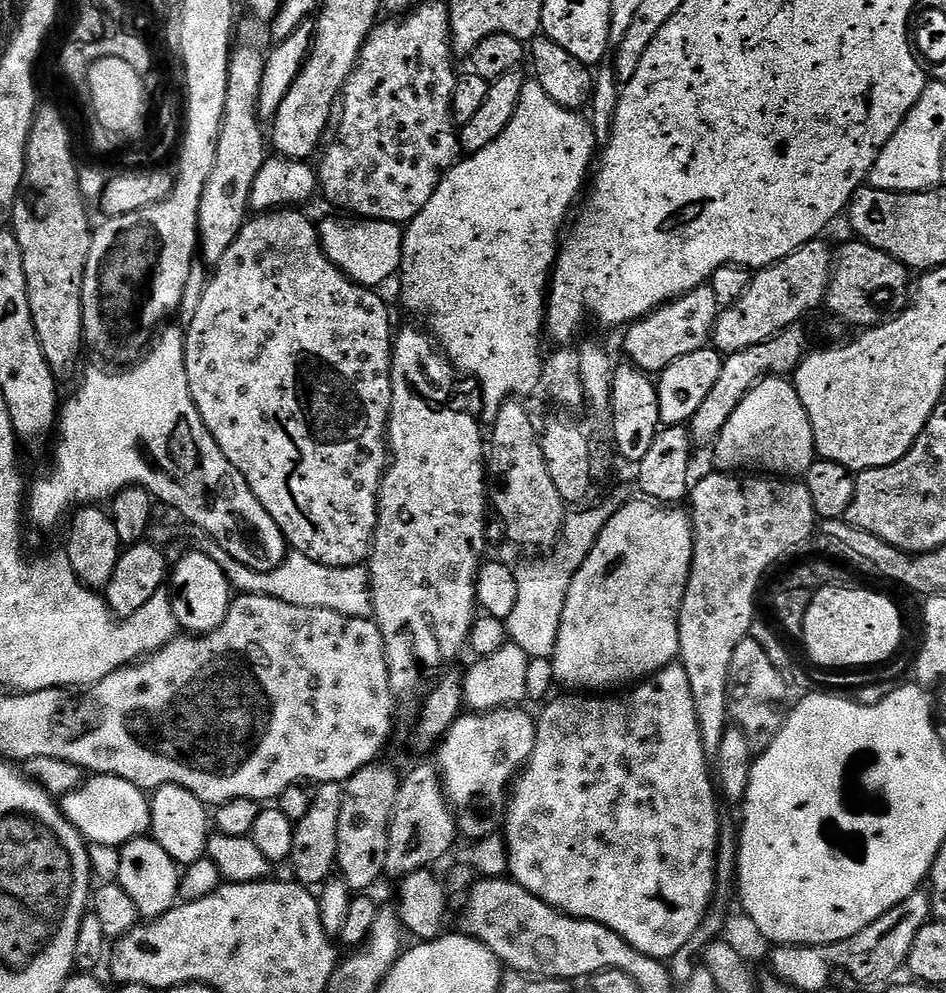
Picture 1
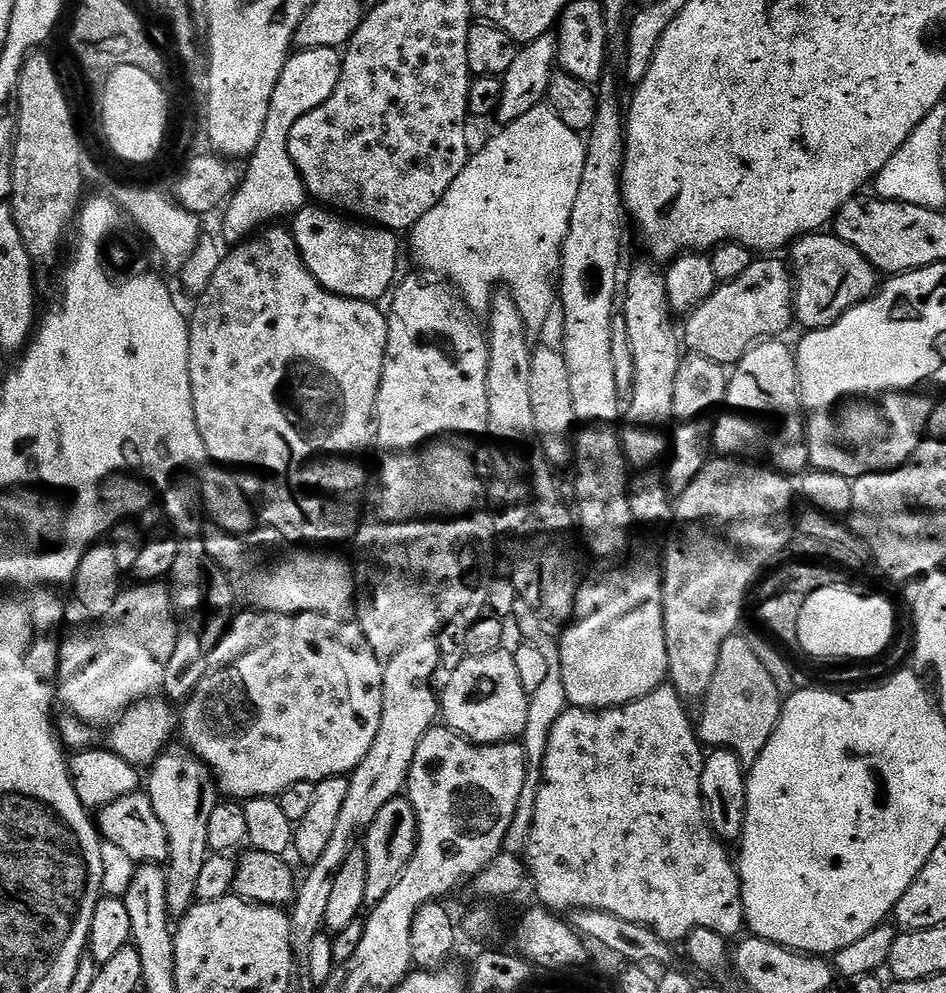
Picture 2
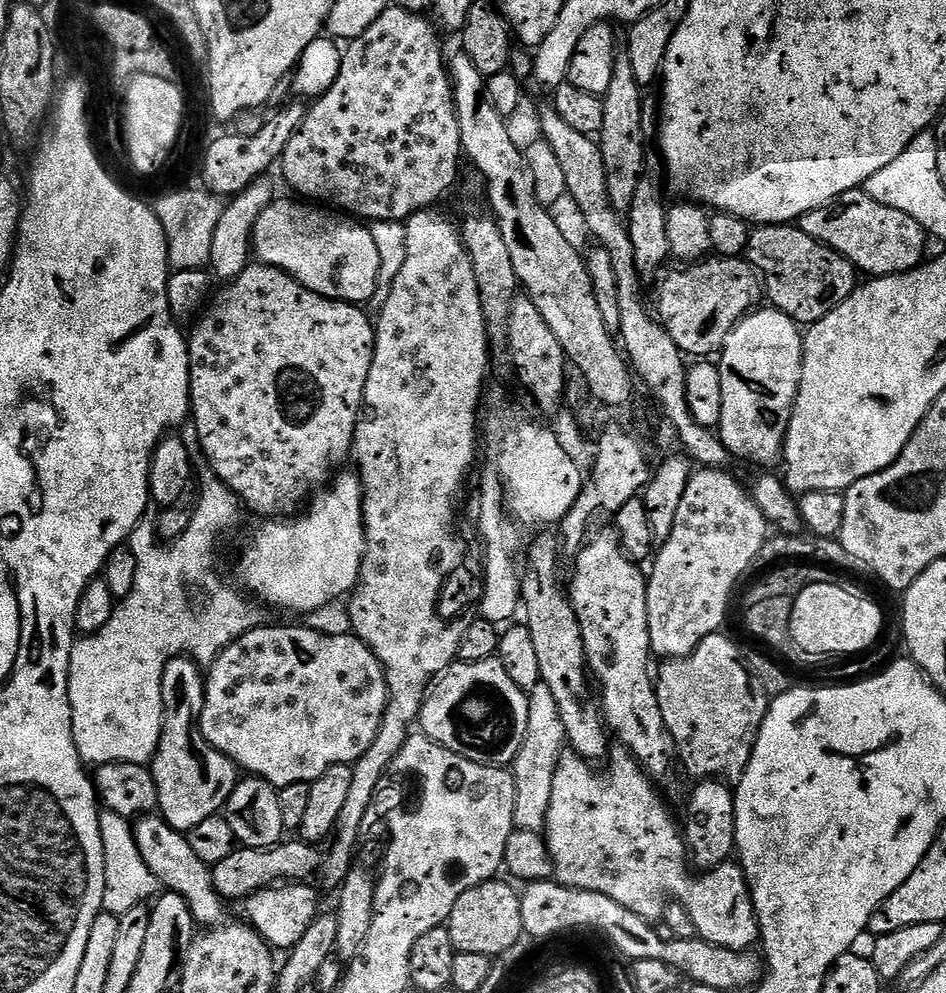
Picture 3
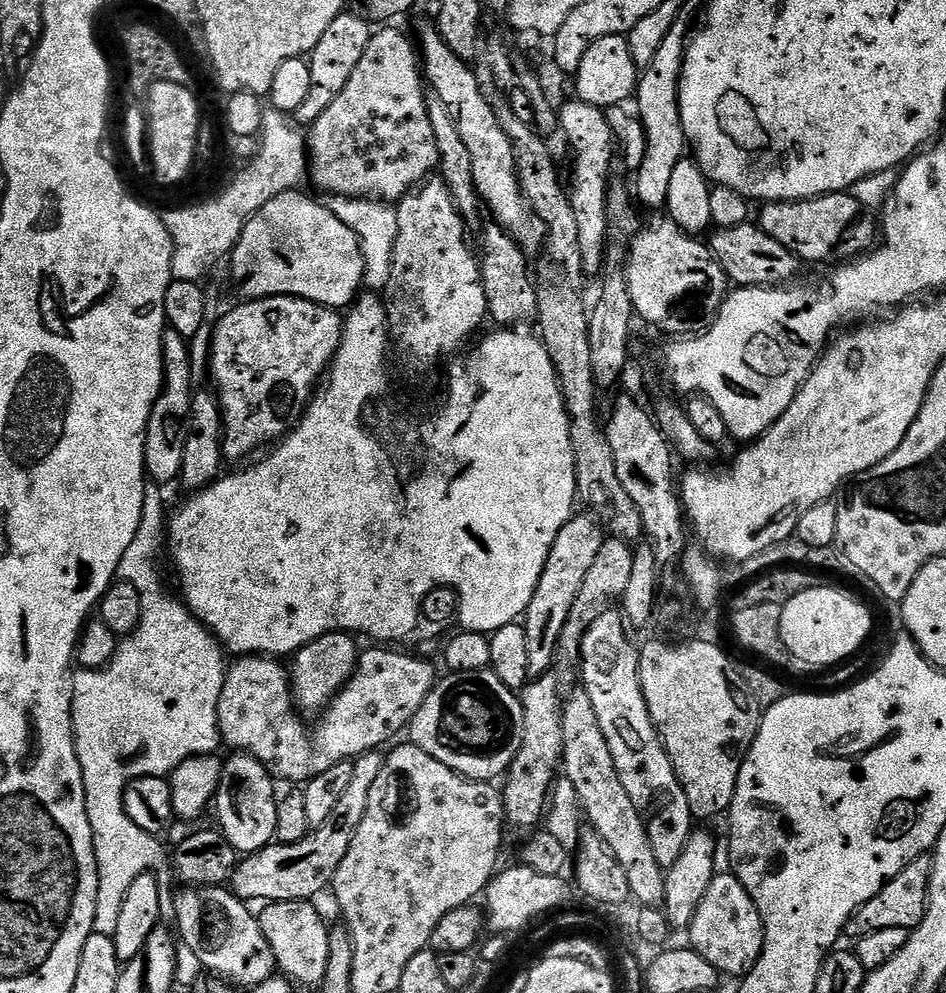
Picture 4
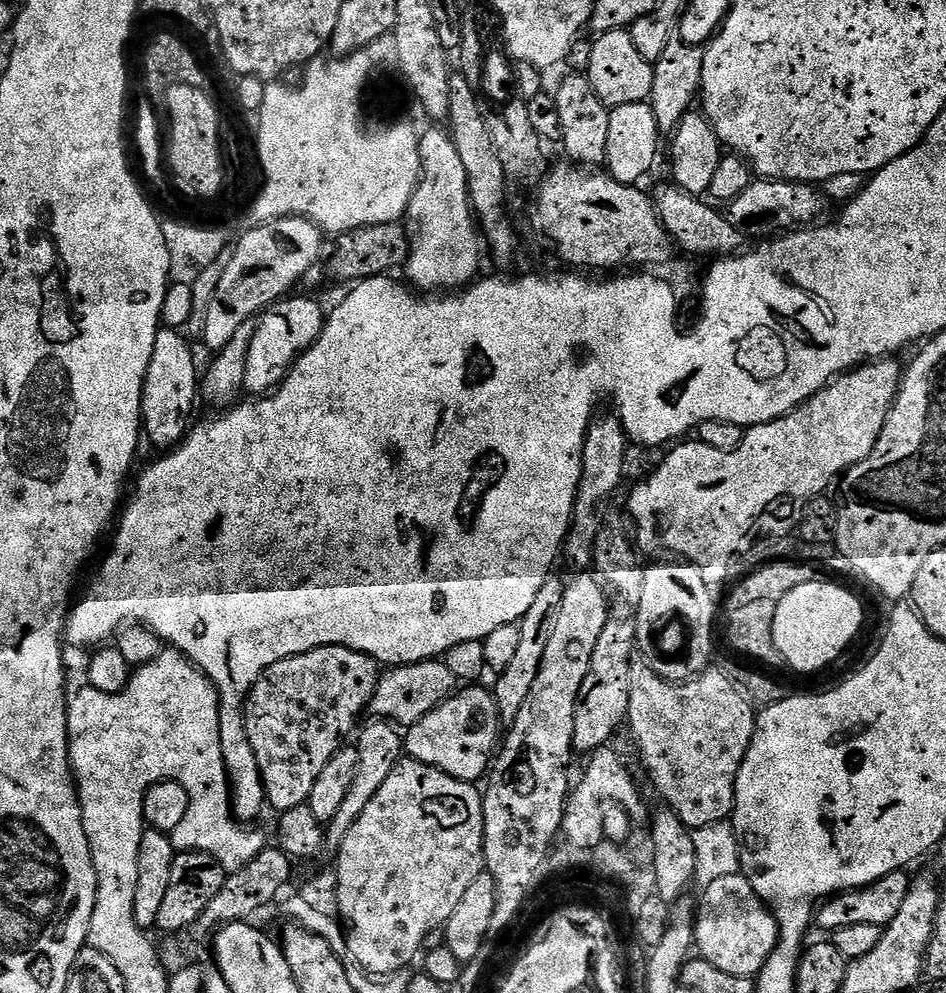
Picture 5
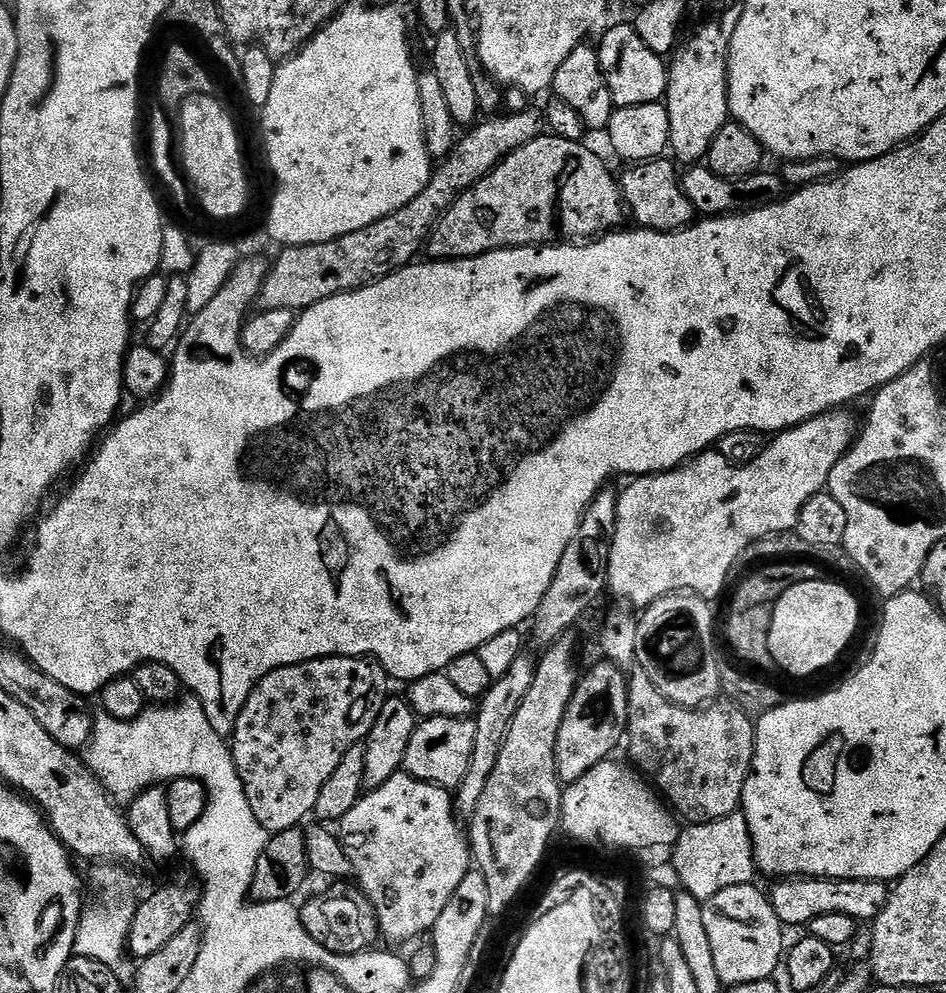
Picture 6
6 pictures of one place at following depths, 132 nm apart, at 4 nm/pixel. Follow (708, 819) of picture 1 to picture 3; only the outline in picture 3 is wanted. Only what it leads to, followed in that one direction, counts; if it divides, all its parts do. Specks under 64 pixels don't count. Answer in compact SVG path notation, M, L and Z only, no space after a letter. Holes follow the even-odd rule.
M623 746L611 749L607 764L608 772L599 776L576 752L566 750L560 755L546 825L555 883L604 894L649 922L659 921L666 905L675 902L694 918L699 939L734 952L751 949L759 941L760 927L744 869L732 862L691 876L684 833L656 793L657 785Z

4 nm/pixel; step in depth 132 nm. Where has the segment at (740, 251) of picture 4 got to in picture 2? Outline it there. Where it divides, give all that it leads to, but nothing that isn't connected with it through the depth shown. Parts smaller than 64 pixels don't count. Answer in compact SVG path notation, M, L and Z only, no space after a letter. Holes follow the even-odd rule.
M821 230L801 236L790 248L790 271L794 281L794 320L804 330L825 328L838 322L844 312L858 306L863 300L869 300L878 291L875 266L862 254L858 254L854 246L842 242L835 234L828 233L827 236L826 233L827 231Z

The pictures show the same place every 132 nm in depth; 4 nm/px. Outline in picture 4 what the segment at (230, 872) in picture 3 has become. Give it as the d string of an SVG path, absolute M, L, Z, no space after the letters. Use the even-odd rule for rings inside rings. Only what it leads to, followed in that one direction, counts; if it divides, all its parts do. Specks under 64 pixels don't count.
M377 750L363 752L352 760L354 774L350 777L350 786L338 806L336 815L331 816L321 828L309 831L306 838L293 844L273 842L260 852L245 855L232 871L231 891L241 900L253 902L275 902L277 900L307 900L327 889L336 877L338 866L342 866L342 858L346 858L346 850L350 850L350 842L354 842L354 834L358 834L358 826L362 826L362 818L366 818L366 806L370 802L370 786L374 786L374 778L382 774L385 753Z

